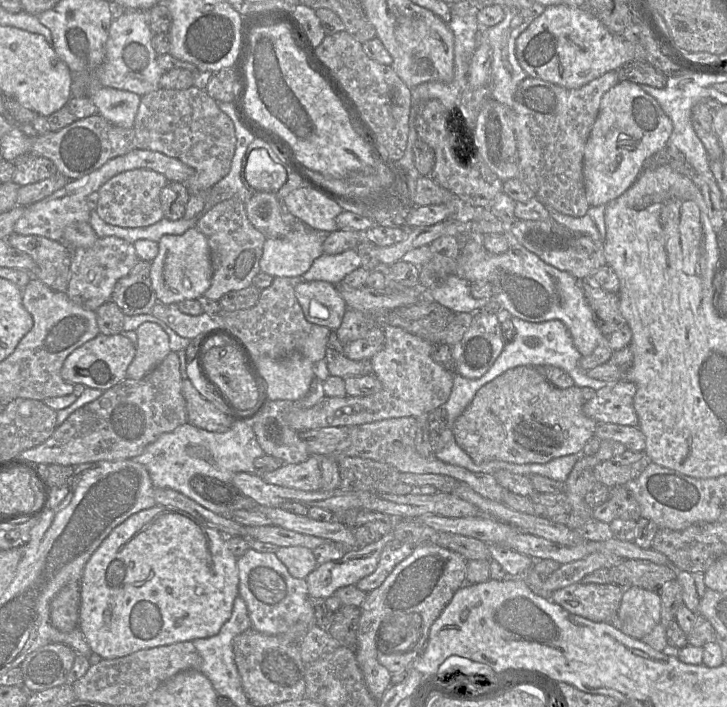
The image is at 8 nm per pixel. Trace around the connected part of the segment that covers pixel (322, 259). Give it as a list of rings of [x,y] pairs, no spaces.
[[[355,248],[340,254],[322,254],[314,260],[310,269],[304,273],[303,280],[326,281],[333,285],[340,284],[344,277],[361,266],[361,259]]]

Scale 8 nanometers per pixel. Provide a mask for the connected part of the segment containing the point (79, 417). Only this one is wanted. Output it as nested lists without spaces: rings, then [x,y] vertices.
[[[171,351],[142,379],[124,379],[96,400],[75,410],[42,444],[11,457],[14,461],[78,466],[98,461],[131,459],[161,434],[172,432],[187,422],[182,392],[180,359]]]

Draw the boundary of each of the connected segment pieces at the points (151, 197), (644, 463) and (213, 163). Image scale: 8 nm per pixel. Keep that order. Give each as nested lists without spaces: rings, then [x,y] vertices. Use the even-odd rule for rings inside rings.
[[[151,169],[124,171],[99,188],[99,200],[95,210],[102,220],[111,225],[122,228],[150,226],[164,217],[160,194],[168,182],[163,174]]]
[[[626,449],[622,454],[597,464],[593,470],[594,477],[597,482],[612,488],[638,477],[650,463],[652,460],[644,450]]]
[[[195,86],[184,90],[159,88],[141,96],[133,129],[136,149],[161,152],[194,169],[194,175],[182,182],[190,195],[209,190],[230,171],[236,148],[235,127],[205,90]]]

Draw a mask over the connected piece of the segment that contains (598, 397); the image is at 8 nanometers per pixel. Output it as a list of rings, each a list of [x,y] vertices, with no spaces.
[[[629,380],[607,383],[593,398],[585,401],[584,414],[597,423],[615,423],[638,427],[638,416],[633,400],[636,385]]]

